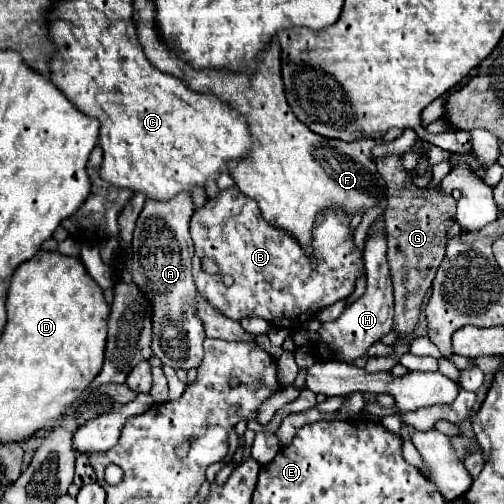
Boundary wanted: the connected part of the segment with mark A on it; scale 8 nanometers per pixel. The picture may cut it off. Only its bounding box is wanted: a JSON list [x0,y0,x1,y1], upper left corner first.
[132,192,206,370]

